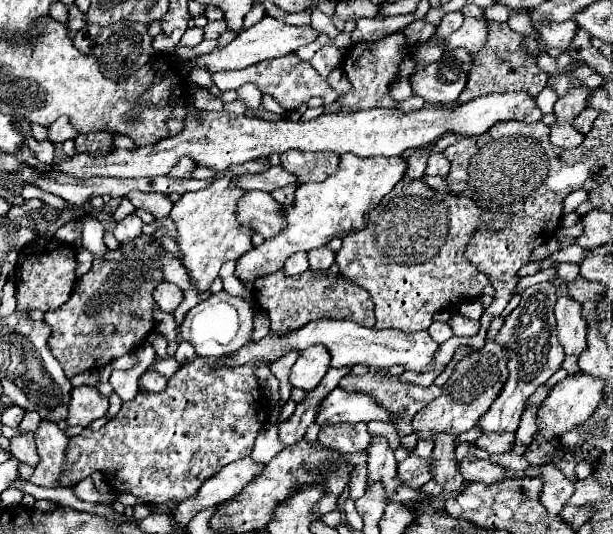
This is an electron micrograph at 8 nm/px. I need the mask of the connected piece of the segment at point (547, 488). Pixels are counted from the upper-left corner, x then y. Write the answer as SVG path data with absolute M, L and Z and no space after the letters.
M553 463L541 467L541 479L543 479L541 503L551 515L561 513L567 499L575 493L575 483L569 481Z

